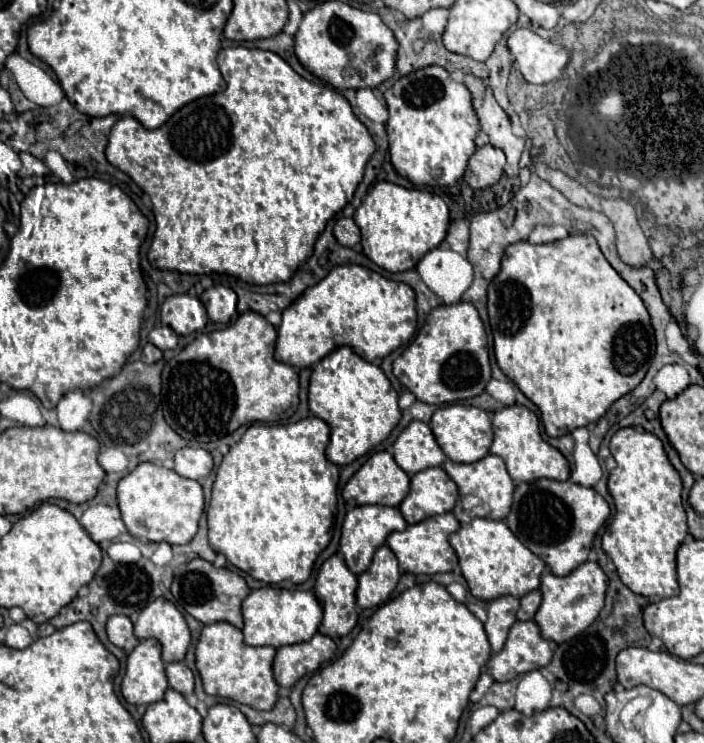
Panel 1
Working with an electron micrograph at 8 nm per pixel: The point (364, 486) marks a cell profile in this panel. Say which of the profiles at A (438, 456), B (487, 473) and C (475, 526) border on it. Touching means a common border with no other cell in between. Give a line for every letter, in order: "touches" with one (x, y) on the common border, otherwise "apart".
A: touches (399, 465)
B: apart
C: apart

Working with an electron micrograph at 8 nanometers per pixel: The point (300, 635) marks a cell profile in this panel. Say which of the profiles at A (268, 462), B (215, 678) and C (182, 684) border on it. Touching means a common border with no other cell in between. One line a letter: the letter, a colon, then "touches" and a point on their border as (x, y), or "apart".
A: touches (276, 584)
B: touches (255, 645)
C: apart

